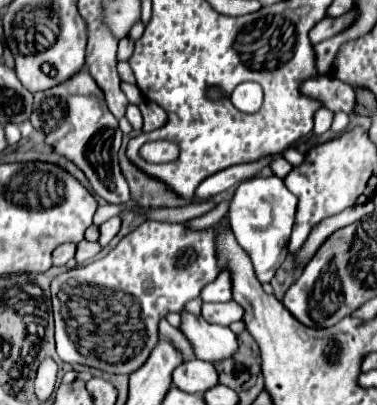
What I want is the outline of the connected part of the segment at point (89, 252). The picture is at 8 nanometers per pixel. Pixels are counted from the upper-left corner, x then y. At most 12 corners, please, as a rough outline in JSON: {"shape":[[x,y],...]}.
{"shape":[[81,240],[77,244],[75,260],[85,264],[101,252],[97,242]]}

